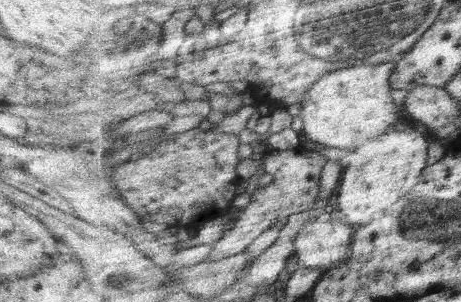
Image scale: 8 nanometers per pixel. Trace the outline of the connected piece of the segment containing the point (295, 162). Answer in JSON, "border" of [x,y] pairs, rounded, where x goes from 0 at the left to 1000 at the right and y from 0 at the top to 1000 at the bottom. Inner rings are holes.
{"border":[[[662,490],[657,507],[644,500],[597,500],[584,507],[579,520],[579,566],[592,573],[601,593],[573,619],[562,619],[544,652],[544,672],[527,699],[525,715],[514,735],[514,752],[490,772],[471,805],[469,825],[447,864],[458,871],[479,864],[505,844],[529,838],[566,778],[579,772],[584,758],[592,758],[592,745],[601,745],[605,725],[614,719],[631,719],[644,705],[659,705],[683,689],[683,675],[692,669],[698,636],[698,579],[705,550],[716,526],[692,507]]]}

